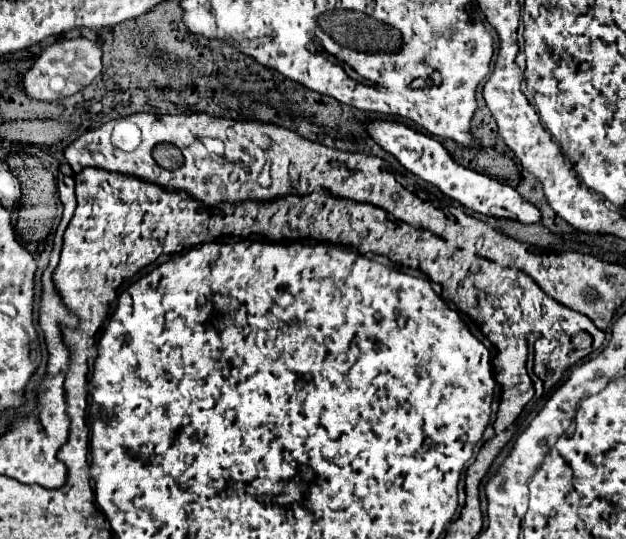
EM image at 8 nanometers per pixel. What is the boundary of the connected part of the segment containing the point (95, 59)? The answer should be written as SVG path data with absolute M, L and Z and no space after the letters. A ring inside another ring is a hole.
M73 38L73 40L57 40L55 44L47 46L41 56L35 60L35 64L29 68L29 72L23 76L25 92L31 98L55 102L59 98L71 96L93 82L93 78L101 72L101 48L97 42L91 42L87 38Z

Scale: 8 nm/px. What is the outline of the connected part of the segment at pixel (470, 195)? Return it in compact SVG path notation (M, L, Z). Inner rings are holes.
M375 120L373 124L369 124L369 136L389 154L393 154L409 172L413 172L415 176L427 180L429 184L437 186L445 196L461 202L463 206L467 206L469 210L487 214L487 216L499 216L499 218L511 218L511 220L519 220L525 224L531 222L539 222L541 214L539 210L529 204L527 200L521 198L521 194L517 190L513 190L507 184L501 184L499 180L479 174L475 170L463 168L461 164L457 164L451 154L445 150L445 146L427 136L421 134L413 128L409 128L403 122L393 122L393 120Z

